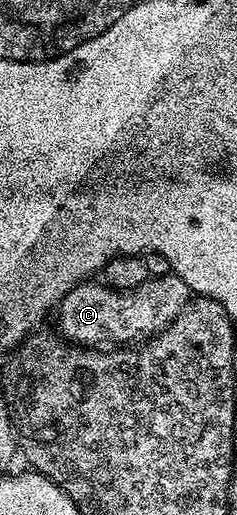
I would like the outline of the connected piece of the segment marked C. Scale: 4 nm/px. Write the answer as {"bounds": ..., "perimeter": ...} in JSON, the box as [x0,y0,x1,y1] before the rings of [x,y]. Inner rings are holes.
{"bounds":[56,276,192,348],"perimeter":[[[155,276],[138,288],[115,290],[105,283],[83,282],[62,299],[56,309],[63,341],[83,348],[130,346],[157,336],[184,310],[192,296],[179,276]]]}

